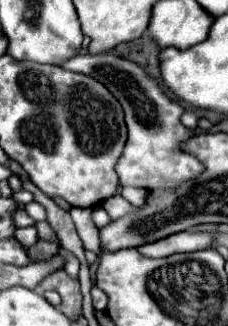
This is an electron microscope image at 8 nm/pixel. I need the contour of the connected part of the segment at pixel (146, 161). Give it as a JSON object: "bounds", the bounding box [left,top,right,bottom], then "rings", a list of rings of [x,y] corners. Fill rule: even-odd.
{"bounds":[59,52,203,190],"rings":[[[113,52],[97,54],[97,56],[77,54],[59,66],[69,72],[87,74],[99,80],[109,88],[109,92],[113,92],[113,96],[123,106],[129,138],[127,138],[123,156],[117,162],[117,174],[119,174],[121,186],[139,186],[145,190],[153,190],[161,186],[175,188],[177,184],[203,172],[203,166],[195,156],[185,154],[177,148],[179,142],[189,138],[189,130],[179,122],[179,116],[183,114],[183,106],[171,102],[157,86],[157,82],[149,78],[139,66],[135,66],[133,62],[121,56],[115,56]]]}

